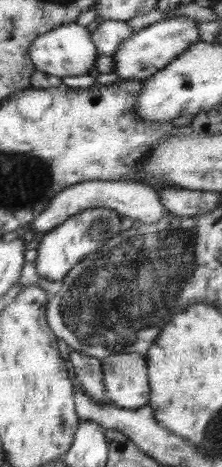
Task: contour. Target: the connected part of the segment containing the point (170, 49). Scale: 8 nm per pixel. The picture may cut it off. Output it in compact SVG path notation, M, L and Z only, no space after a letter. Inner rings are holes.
M180 16L160 20L144 29L134 32L128 39L124 39L118 47L118 51L112 55L114 69L120 80L145 80L152 78L162 67L166 67L174 61L186 49L200 41L198 21L190 16Z

